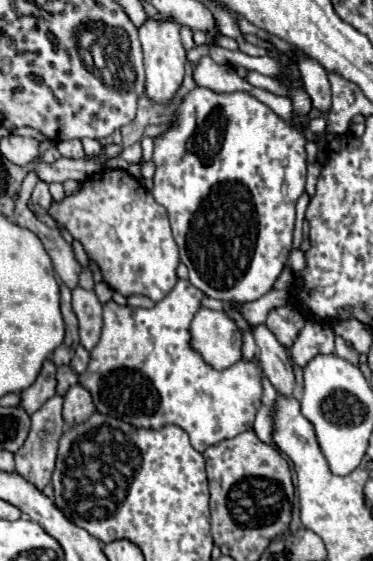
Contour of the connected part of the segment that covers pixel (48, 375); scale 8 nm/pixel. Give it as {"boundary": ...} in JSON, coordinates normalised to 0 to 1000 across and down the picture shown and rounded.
{"boundary":[[[123,642],[97,681],[59,699],[59,727],[75,738],[97,734],[129,709],[150,702],[150,660],[155,652],[139,642]]]}

